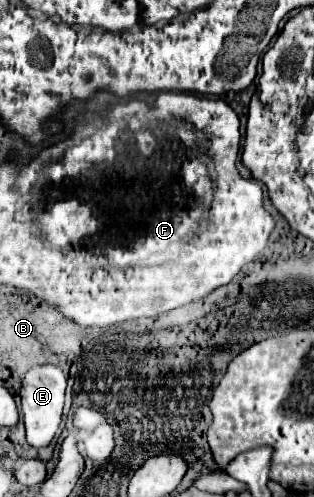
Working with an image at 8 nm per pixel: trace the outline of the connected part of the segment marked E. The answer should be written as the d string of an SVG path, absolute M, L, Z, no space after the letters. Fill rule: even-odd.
M37 364L27 370L19 396L21 396L23 422L27 428L27 442L31 446L35 446L35 448L47 446L53 440L53 436L57 434L59 424L61 424L65 388L67 388L67 378L65 378L63 370L55 364Z

